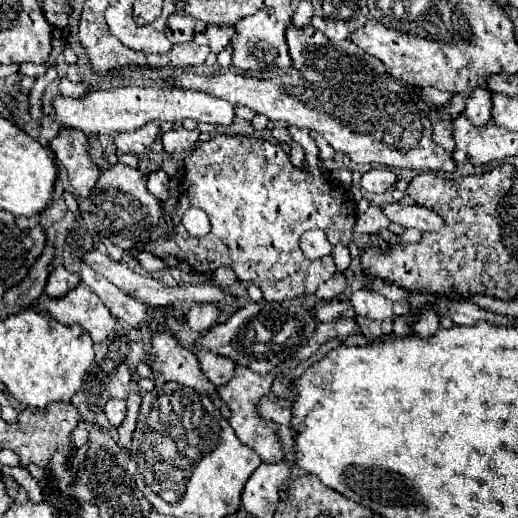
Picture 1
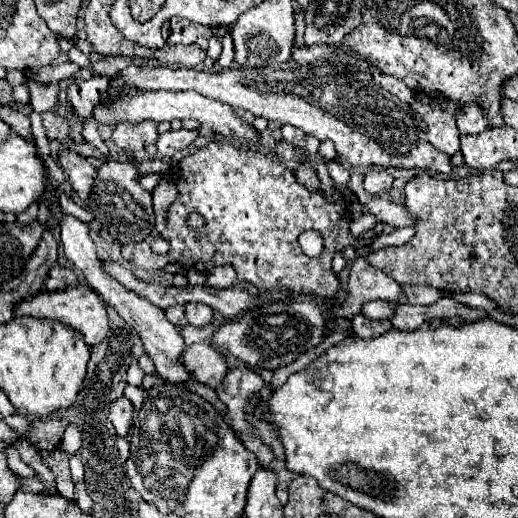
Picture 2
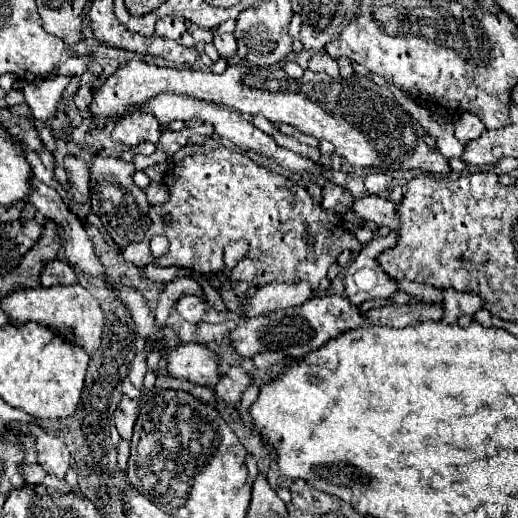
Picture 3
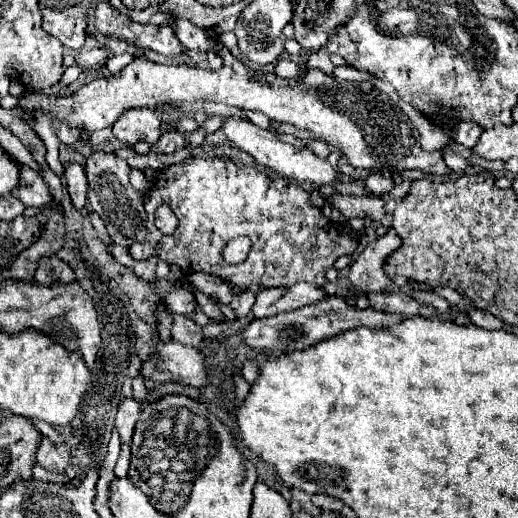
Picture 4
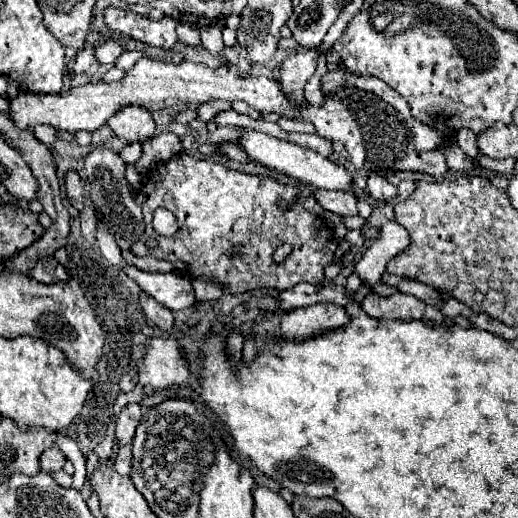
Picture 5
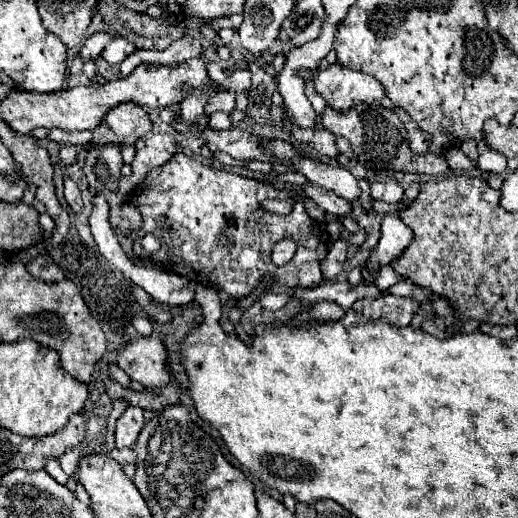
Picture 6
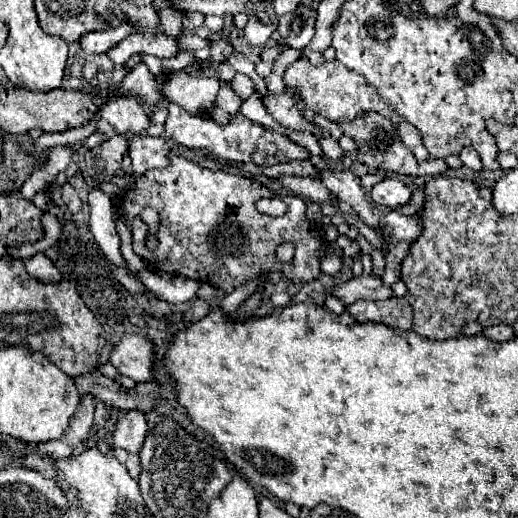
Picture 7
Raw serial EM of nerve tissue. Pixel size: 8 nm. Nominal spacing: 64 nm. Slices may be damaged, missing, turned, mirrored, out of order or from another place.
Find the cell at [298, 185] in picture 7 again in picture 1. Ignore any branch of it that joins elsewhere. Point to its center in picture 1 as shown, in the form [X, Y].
[409, 215]

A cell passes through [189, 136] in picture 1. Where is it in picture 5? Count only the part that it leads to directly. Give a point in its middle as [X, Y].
[165, 146]

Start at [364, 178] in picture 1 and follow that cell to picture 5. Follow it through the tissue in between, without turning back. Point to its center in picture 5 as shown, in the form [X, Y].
[381, 189]

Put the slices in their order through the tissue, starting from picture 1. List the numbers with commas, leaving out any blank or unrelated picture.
1, 2, 3, 4, 5, 6, 7

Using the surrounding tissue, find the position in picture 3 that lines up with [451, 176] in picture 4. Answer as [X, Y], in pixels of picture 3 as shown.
[451, 176]

